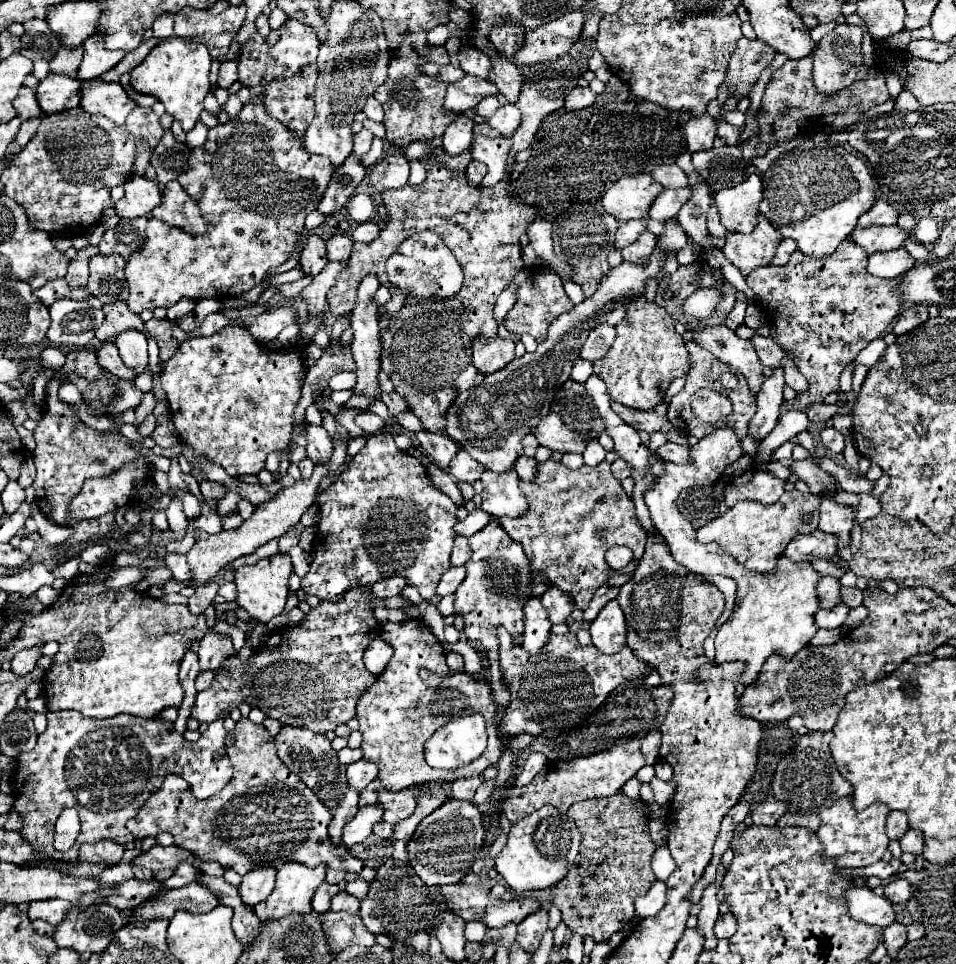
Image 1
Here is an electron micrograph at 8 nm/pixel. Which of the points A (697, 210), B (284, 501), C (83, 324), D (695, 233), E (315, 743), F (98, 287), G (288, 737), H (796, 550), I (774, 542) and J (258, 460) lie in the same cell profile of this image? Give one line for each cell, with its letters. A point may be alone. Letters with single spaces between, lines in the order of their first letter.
A D
B
C
E G
F
H
I
J

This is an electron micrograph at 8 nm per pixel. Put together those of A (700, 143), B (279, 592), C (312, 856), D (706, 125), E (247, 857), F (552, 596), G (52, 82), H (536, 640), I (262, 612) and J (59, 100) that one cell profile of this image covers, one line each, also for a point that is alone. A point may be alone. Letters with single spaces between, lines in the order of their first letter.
A D
B I
C E
F
G J
H

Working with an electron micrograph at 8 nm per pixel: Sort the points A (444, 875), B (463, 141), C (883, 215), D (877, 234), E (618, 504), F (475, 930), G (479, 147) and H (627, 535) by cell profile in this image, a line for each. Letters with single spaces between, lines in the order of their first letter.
A
B
C
D
E H
F
G

